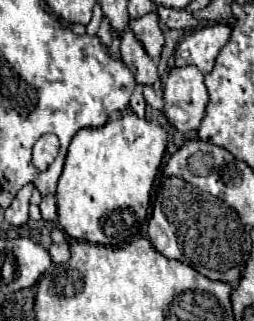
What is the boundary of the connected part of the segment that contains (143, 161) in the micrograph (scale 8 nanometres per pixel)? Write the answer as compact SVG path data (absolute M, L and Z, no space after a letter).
M124 113L118 119L110 119L102 127L84 127L80 129L68 147L68 157L64 163L64 171L58 179L56 205L58 205L58 223L64 233L78 241L100 243L108 247L122 247L132 241L148 213L150 205L150 189L156 177L156 171L164 159L168 133L160 125L152 125L146 119L136 117L134 113Z

